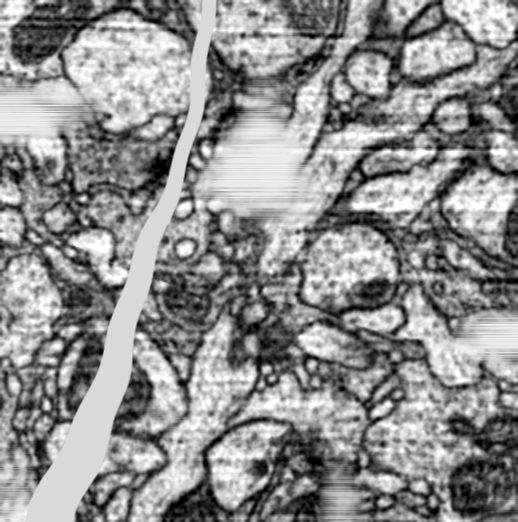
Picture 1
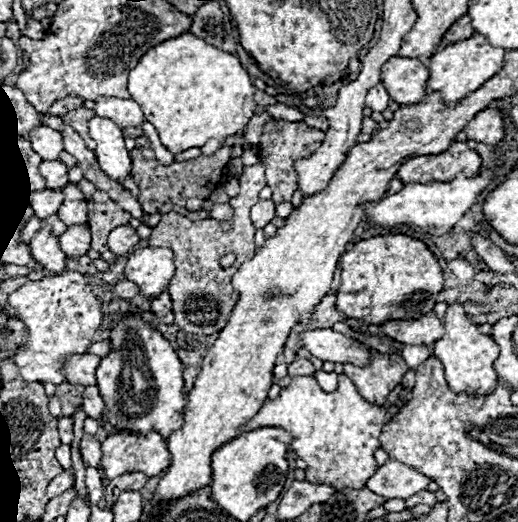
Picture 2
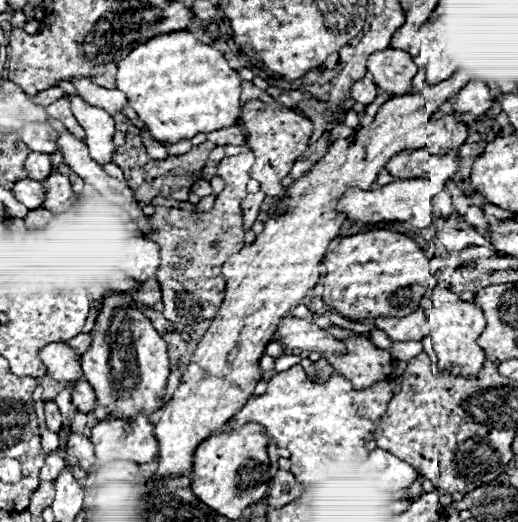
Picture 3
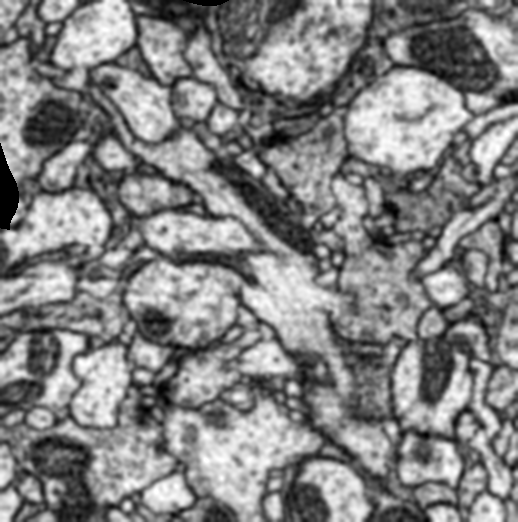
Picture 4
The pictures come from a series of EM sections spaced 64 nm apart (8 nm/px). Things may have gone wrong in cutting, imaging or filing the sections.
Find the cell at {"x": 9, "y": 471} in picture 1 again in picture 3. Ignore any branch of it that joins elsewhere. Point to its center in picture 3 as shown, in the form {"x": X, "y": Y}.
{"x": 54, "y": 465}

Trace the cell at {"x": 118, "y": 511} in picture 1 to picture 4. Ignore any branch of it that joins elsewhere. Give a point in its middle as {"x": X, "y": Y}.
{"x": 445, "y": 518}

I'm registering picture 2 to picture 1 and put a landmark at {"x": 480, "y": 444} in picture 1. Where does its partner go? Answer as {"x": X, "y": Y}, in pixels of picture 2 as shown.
{"x": 489, "y": 444}

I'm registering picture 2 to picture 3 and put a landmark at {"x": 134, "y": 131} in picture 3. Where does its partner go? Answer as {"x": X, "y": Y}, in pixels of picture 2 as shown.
{"x": 145, "y": 138}

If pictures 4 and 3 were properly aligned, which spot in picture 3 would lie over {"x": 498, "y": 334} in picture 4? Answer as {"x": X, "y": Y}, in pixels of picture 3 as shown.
{"x": 83, "y": 301}

